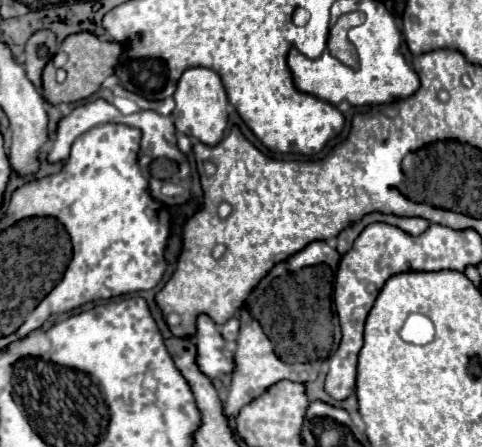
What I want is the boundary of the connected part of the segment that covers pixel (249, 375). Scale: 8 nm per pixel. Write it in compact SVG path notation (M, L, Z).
M253 317L240 318L241 325L239 330L238 347L236 347L236 353L234 353L234 371L232 371L232 383L230 383L230 389L228 389L228 399L224 401L224 415L228 417L230 421L230 427L232 427L232 419L238 415L238 411L248 405L250 401L254 401L256 397L260 397L270 385L278 383L280 379L292 379L292 381L298 381L298 383L306 383L306 381L314 381L318 377L318 367L312 365L312 363L296 363L296 365L286 365L282 363L276 355L274 355L274 349L272 349L272 343L268 341L268 337L264 335L262 327L256 323Z

